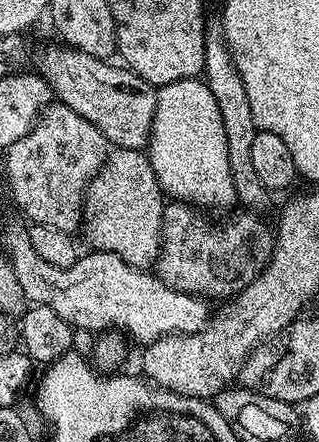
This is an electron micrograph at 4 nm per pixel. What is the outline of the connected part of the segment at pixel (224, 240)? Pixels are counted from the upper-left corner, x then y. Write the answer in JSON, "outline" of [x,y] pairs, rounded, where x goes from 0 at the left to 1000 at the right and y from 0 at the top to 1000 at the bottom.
{"outline":[[[517,455],[502,500],[502,566],[489,575],[483,618],[558,661],[643,676],[715,679],[765,656],[840,600],[853,579],[859,529],[803,480],[727,484],[705,502],[661,511],[618,468],[586,457]]]}

